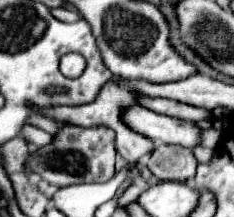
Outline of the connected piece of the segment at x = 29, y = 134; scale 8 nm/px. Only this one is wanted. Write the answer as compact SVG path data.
M24 125L22 131L20 131L20 137L26 139L26 143L28 143L30 149L36 149L40 145L46 145L46 141L52 139L52 135L48 135L46 131L42 131L38 127L32 127L32 125Z

